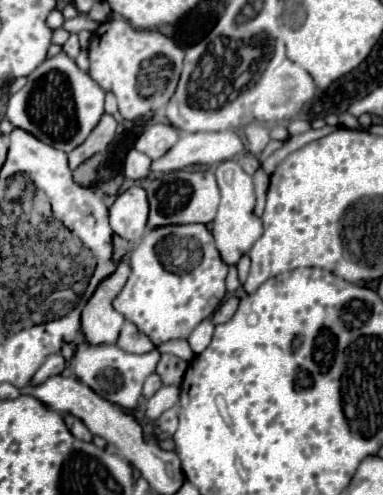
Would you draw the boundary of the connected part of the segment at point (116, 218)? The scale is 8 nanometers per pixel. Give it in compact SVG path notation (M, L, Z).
M132 186L122 192L110 208L110 226L124 240L138 240L146 232L146 216L150 212L146 190Z

